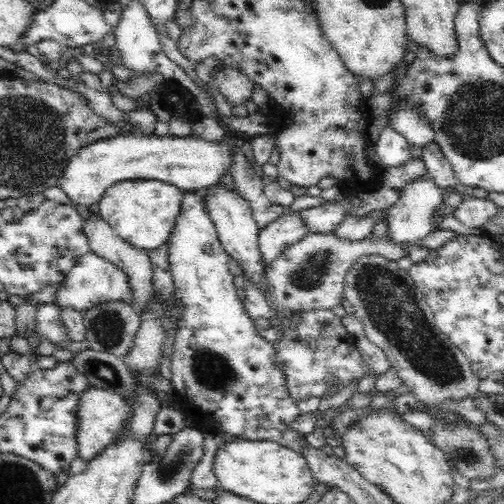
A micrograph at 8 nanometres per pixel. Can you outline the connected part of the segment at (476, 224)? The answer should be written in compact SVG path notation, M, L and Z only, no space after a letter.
M470 197L458 204L453 216L472 228L485 228L498 212L498 204L490 198Z

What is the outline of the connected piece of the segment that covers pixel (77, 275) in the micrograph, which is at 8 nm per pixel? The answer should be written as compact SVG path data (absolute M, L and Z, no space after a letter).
M92 250L77 258L75 265L66 273L55 295L56 306L72 307L78 311L88 310L101 302L112 299L124 299L130 304L133 302L127 274L118 266L114 266L113 262L102 258Z

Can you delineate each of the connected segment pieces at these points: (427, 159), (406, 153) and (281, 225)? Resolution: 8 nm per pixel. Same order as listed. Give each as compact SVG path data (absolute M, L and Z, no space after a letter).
M435 142L422 149L420 164L440 188L452 188L459 183L456 171L452 169L452 163Z
M390 122L380 130L375 145L376 153L382 159L382 166L399 167L411 160L411 144L394 129L394 125Z
M300 211L288 212L260 230L259 246L266 266L269 266L286 247L302 241L311 234L304 222L306 219L300 215Z

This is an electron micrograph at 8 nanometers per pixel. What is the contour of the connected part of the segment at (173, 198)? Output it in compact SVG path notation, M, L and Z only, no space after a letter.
M152 179L123 180L104 191L98 202L99 218L134 248L145 251L156 250L170 239L175 220L181 211L184 193L172 183Z

